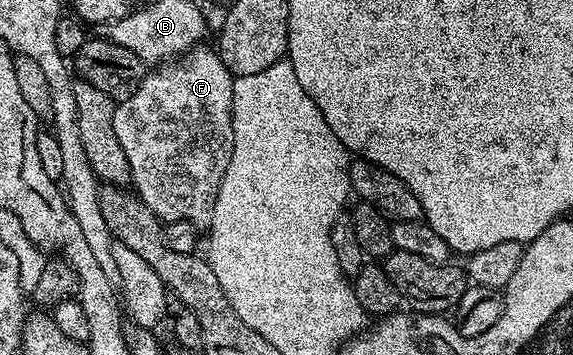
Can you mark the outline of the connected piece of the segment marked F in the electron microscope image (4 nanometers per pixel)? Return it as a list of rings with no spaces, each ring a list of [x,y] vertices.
[[[202,44],[184,54],[183,60],[170,60],[146,73],[131,96],[120,99],[113,107],[115,136],[123,144],[129,161],[129,177],[138,198],[152,208],[153,213],[175,216],[180,212],[179,200],[185,194],[205,194],[201,186],[213,186],[217,174],[227,172],[233,147],[233,79],[216,49]]]

